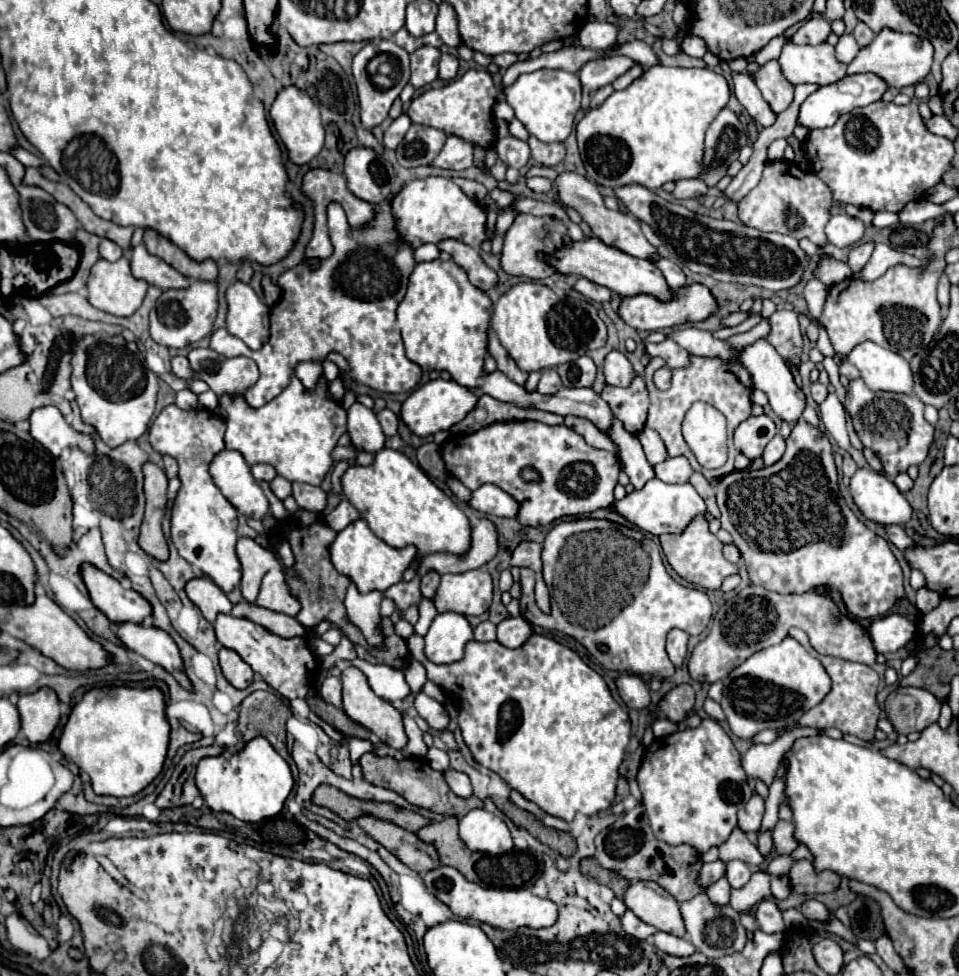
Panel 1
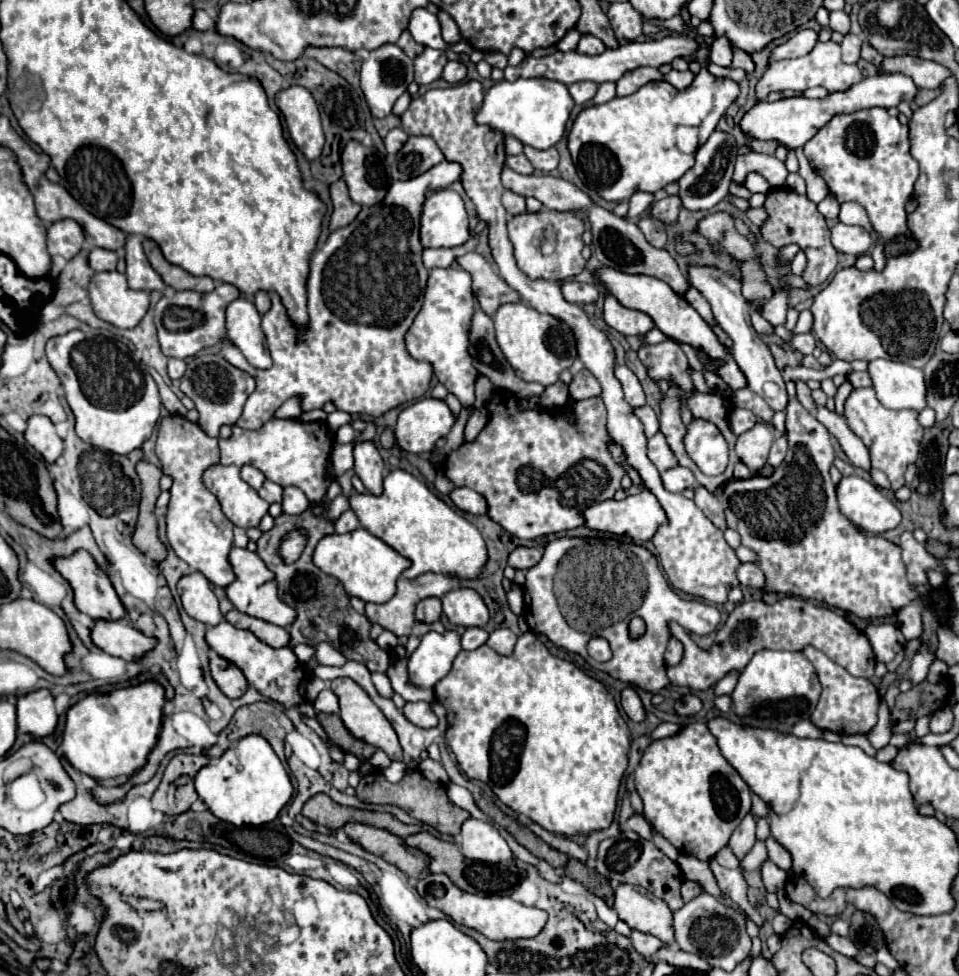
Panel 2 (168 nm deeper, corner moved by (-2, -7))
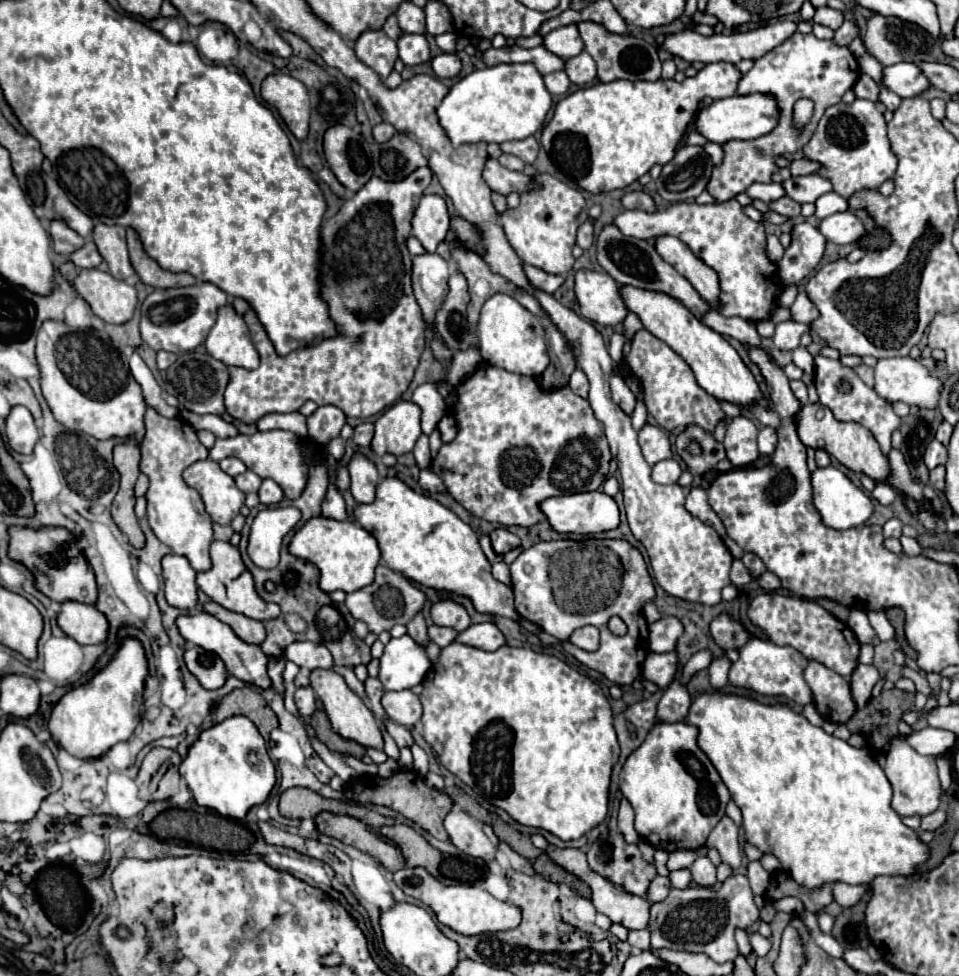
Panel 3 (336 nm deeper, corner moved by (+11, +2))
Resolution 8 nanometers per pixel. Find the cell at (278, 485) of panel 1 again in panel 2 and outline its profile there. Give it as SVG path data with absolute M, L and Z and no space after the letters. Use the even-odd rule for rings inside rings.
M265 480L257 494L259 494L265 502L269 502L269 504L271 504L271 502L281 502L281 498L283 498L283 488L281 488L279 484L275 484L275 482Z

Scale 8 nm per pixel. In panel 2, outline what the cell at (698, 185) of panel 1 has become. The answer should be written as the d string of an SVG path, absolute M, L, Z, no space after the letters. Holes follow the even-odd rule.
M667 196L651 206L651 216L655 220L661 220L663 224L671 224L677 220L679 210L681 210L681 200L677 196Z

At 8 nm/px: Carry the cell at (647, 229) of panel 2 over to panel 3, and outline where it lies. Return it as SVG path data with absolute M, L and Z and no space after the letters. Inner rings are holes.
M728 199L714 205L698 203L678 203L666 211L646 213L640 209L622 211L614 219L616 227L636 239L654 239L660 235L672 235L684 241L706 265L714 267L720 277L722 287L722 315L724 317L742 317L746 321L768 319L770 311L776 305L776 297L782 291L776 265L766 257L766 235L762 223L752 221L742 213L742 207L736 199Z

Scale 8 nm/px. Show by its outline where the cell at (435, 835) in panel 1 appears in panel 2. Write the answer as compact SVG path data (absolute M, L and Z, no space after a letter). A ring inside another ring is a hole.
M417 832L413 836L407 836L405 844L419 848L421 852L425 852L429 856L429 870L431 872L447 874L457 888L461 888L465 892L475 892L475 888L469 886L463 878L465 864L463 864L463 856L455 844L443 842L435 836L431 836L429 832Z

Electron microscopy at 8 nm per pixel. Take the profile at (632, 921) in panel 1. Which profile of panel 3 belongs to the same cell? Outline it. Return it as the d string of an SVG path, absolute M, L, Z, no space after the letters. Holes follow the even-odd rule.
M642 929L642 931L630 931L628 935L628 943L636 949L650 949L650 931Z

